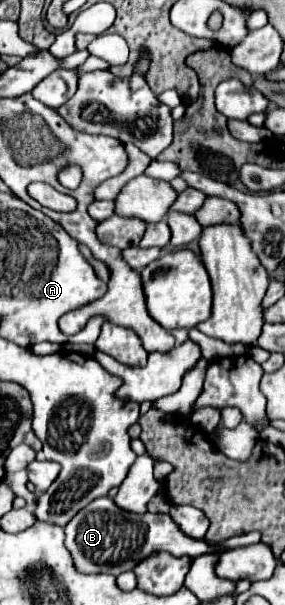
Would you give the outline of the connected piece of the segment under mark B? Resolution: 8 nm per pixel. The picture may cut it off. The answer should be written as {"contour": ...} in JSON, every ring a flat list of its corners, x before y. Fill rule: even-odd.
{"contour":[[107,496,97,498,95,502,87,504,65,526,65,546,71,552,75,566,87,574,101,572,101,574,111,574,111,576,119,576,121,572,133,570,133,566,137,566,137,562,141,562,149,554,159,552,159,550,167,550,173,556,197,558,197,556,209,554,209,552,215,554,219,550,257,544,259,538,261,538,259,532,247,532,247,534,233,536,219,544,207,544,205,540,187,538,187,534,183,534,179,530,179,526,175,526,175,522,169,514,149,514,149,512,147,514,131,514,131,512,117,508,115,502]]}

